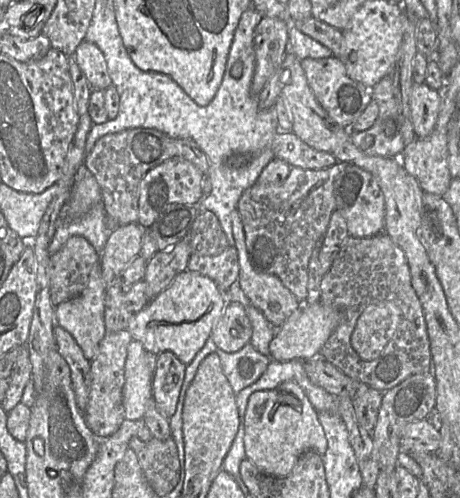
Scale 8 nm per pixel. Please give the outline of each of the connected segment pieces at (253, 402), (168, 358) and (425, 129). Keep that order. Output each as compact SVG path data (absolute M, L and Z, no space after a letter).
M286 381L273 390L255 392L250 396L245 413L244 447L246 458L259 471L284 478L303 453L314 451L323 457L327 440L317 411L301 387L294 381Z
M170 351L157 357L152 378L152 396L158 410L167 419L176 412L186 366Z
M413 83L410 92L410 114L416 138L430 135L436 125L441 93L426 83Z

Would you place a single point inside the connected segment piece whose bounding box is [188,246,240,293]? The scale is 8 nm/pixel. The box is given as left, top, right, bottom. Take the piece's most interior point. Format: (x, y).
(224, 269)

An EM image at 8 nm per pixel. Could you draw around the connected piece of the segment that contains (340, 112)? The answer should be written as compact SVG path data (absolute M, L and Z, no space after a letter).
M333 55L320 59L305 58L300 60L300 64L310 89L329 118L337 125L350 131L350 126L357 120L372 99L370 89L349 78L345 65Z

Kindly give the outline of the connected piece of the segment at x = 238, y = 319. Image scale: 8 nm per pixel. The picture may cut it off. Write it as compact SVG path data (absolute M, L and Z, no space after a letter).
M229 302L216 321L211 338L226 353L235 353L250 343L251 322L240 302Z

